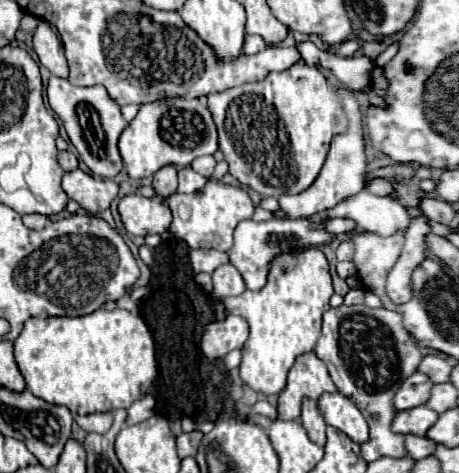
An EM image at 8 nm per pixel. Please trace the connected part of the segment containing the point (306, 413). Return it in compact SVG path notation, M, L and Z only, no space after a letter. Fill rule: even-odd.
M310 399L304 401L304 405L302 405L302 425L308 431L308 437L316 445L320 445L320 447L326 445L326 421L318 411L316 401L310 401Z

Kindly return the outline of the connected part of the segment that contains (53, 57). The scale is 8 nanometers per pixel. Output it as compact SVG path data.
M46 21L38 23L34 37L32 37L32 45L34 45L34 51L40 59L40 63L52 75L68 77L68 65L66 65L66 59L64 59L60 37L58 37L58 31L50 23L46 23Z

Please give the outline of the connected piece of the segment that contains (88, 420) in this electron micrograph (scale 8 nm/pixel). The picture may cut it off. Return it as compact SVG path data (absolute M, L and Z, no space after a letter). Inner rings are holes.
M106 411L106 413L92 413L92 415L78 417L76 421L78 421L78 425L84 425L82 429L86 429L88 433L92 433L92 431L104 433L112 425L112 413L110 411Z

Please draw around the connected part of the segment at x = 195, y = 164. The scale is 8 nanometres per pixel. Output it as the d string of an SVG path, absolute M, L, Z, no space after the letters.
M198 157L198 159L192 161L192 169L198 171L200 175L204 175L204 177L212 177L214 167L216 167L216 159L214 157Z

